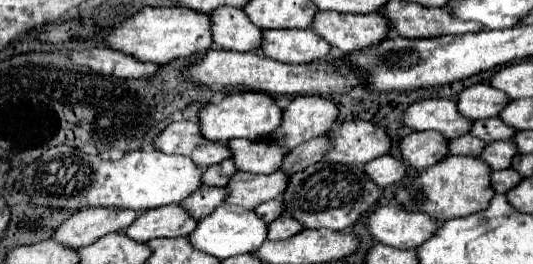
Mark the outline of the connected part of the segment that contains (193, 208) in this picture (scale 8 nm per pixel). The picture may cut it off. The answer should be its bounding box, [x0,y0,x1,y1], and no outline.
[181,186,225,220]

